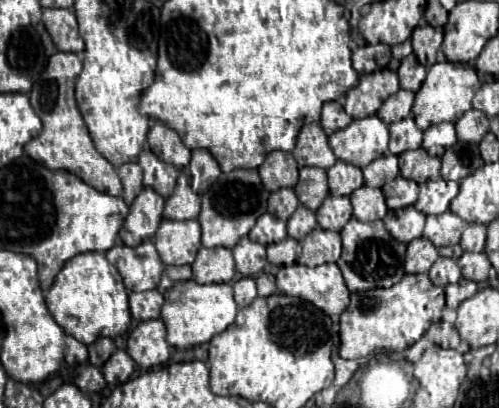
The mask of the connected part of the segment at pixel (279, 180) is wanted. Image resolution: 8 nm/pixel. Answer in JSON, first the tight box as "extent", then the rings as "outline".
{"extent":[259,151,299,191],"outline":[[[271,151],[265,157],[265,163],[259,167],[263,187],[267,191],[277,191],[281,187],[295,187],[299,181],[297,161],[291,153]]]}

